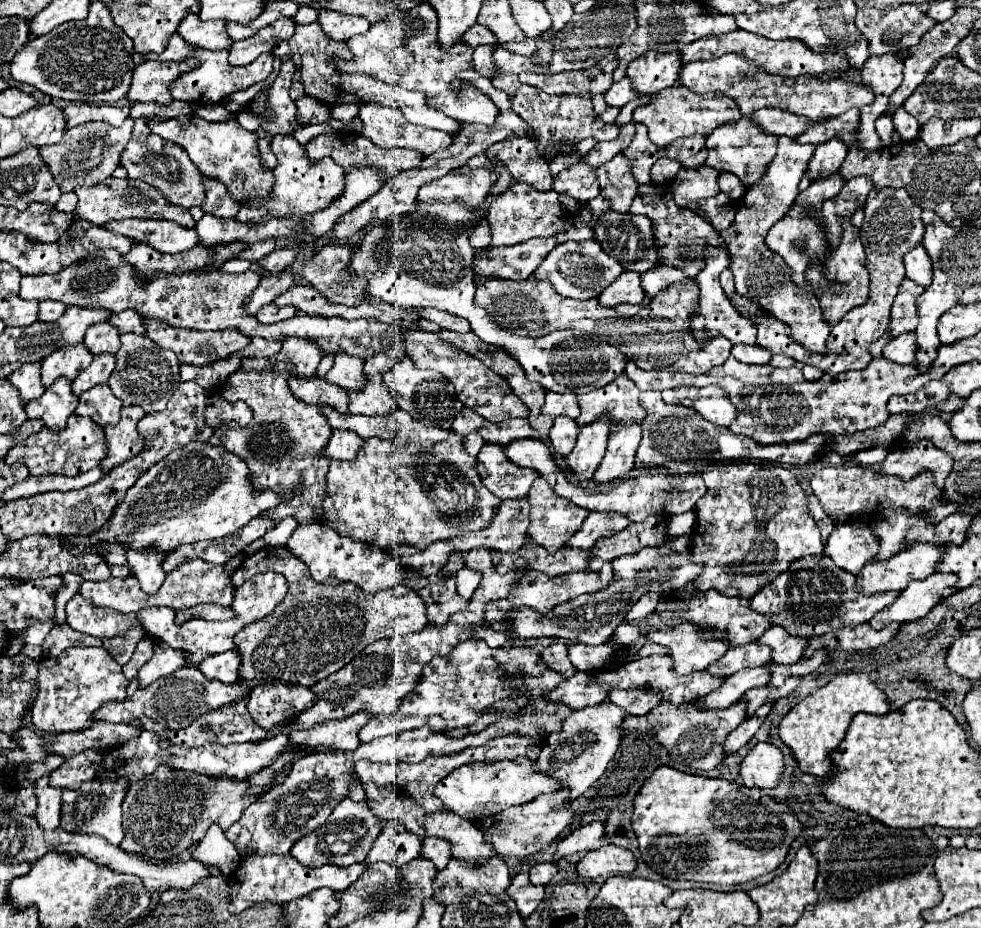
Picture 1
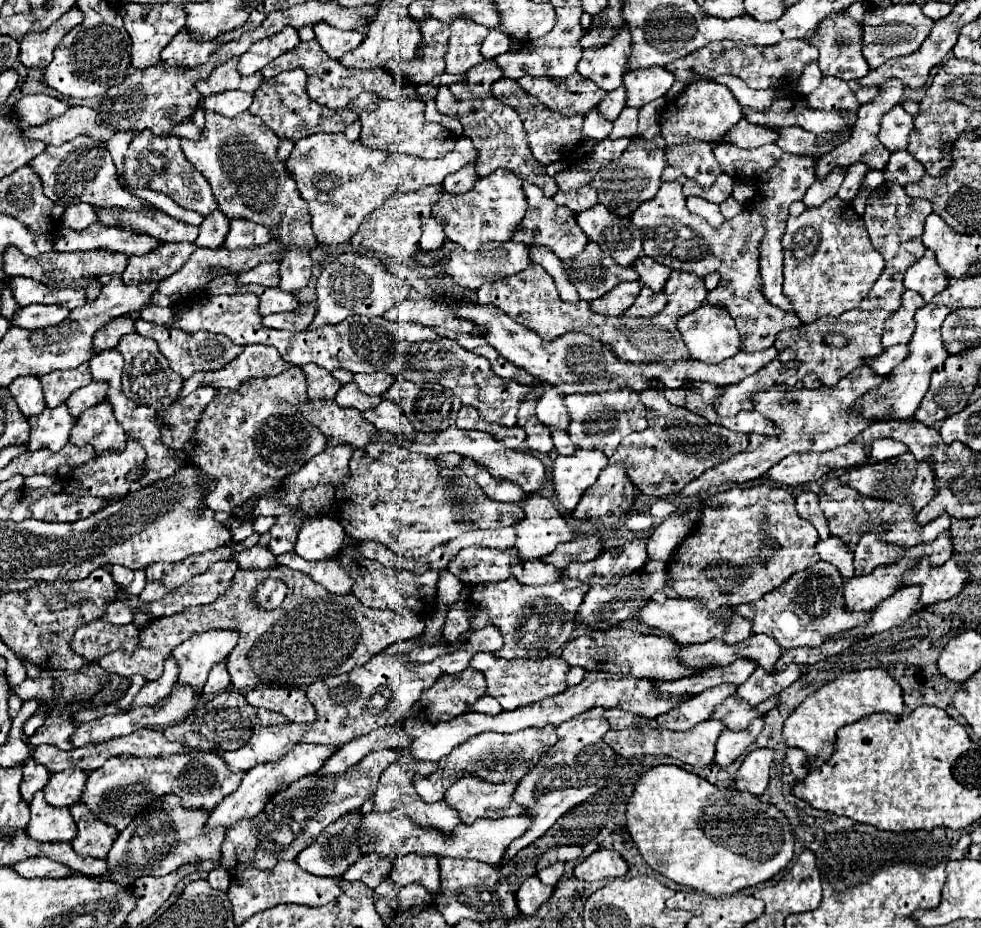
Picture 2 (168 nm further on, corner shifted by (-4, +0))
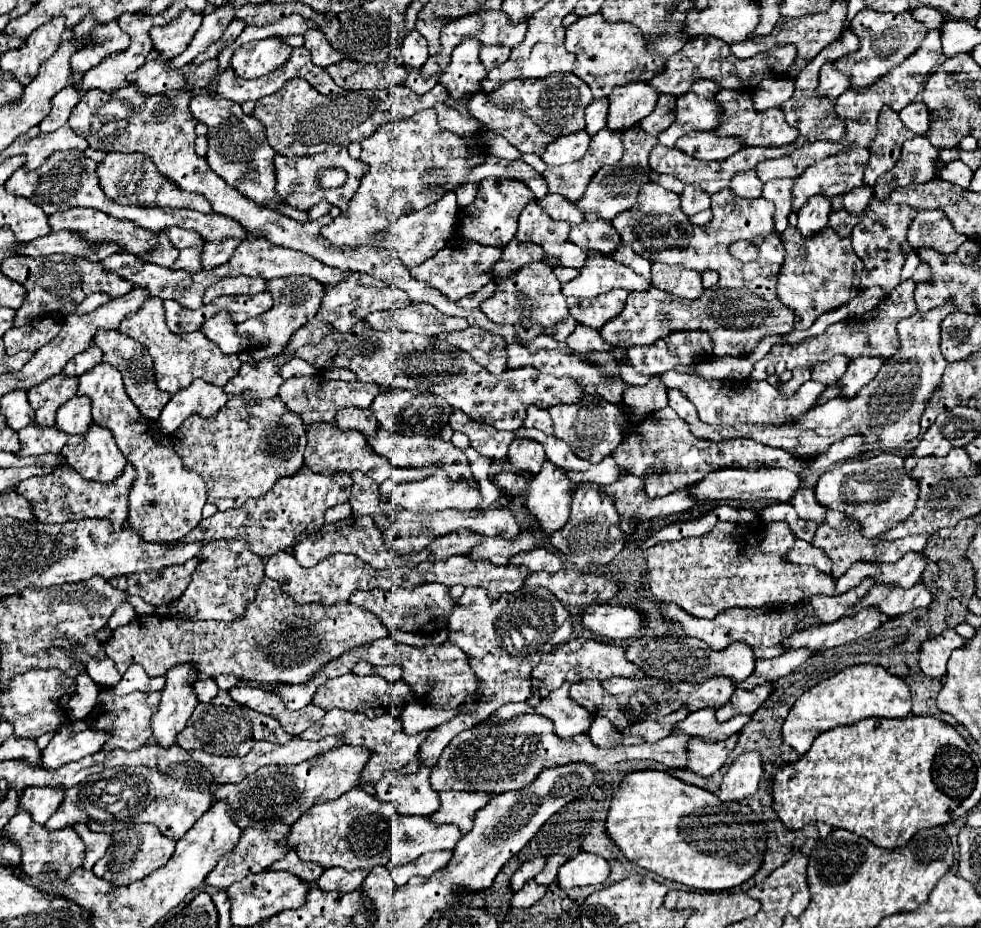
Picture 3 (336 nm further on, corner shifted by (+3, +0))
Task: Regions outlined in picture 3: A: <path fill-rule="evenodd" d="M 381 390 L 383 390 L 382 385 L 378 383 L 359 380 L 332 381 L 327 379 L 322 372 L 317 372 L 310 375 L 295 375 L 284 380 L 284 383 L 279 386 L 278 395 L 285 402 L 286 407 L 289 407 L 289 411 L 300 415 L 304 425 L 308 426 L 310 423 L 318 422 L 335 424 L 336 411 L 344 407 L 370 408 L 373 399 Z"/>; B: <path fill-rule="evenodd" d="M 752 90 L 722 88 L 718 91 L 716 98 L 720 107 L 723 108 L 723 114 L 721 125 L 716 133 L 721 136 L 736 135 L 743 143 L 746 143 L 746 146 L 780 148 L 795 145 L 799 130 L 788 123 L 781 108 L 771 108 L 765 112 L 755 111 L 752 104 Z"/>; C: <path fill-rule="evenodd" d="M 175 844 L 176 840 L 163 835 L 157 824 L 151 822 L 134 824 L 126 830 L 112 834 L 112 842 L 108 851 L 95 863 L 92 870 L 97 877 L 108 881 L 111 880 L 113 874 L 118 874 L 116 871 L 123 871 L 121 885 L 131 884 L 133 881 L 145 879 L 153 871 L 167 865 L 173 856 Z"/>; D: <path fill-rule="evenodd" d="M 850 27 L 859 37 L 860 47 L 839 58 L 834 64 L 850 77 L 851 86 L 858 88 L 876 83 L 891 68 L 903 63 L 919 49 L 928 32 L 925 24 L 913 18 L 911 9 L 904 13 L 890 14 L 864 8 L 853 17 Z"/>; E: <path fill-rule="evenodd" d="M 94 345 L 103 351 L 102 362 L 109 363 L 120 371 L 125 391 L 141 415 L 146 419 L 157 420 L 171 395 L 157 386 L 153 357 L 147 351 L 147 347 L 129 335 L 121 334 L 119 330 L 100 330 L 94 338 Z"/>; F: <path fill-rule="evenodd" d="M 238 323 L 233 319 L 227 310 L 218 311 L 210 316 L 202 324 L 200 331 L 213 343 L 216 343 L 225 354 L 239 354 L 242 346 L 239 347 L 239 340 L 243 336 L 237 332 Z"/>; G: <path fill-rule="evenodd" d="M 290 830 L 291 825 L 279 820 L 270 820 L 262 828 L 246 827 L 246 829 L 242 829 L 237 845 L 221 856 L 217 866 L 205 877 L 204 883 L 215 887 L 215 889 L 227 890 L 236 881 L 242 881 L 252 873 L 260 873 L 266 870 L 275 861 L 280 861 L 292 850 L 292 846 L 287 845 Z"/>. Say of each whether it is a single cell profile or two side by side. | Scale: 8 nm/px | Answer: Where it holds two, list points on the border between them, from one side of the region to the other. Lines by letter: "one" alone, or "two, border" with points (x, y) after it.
A: one
B: one
C: one
D: one
E: one
F: one
G: one

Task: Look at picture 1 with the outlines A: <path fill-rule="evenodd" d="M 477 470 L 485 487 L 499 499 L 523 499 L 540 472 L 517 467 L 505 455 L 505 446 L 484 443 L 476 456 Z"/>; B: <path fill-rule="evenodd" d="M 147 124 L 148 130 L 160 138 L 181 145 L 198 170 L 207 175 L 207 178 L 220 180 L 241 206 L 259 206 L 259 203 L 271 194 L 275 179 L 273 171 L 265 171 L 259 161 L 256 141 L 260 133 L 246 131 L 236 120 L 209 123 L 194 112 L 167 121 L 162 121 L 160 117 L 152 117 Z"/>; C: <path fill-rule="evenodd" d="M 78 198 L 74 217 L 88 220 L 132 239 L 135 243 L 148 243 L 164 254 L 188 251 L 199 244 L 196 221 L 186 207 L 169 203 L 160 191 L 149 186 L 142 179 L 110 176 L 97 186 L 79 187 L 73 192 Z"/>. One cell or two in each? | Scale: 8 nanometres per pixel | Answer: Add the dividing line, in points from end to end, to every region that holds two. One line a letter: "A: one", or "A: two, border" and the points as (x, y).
A: one
B: one
C: two, border (103, 226), (109, 221), (126, 217), (167, 219), (177, 222), (181, 226), (194, 226)

